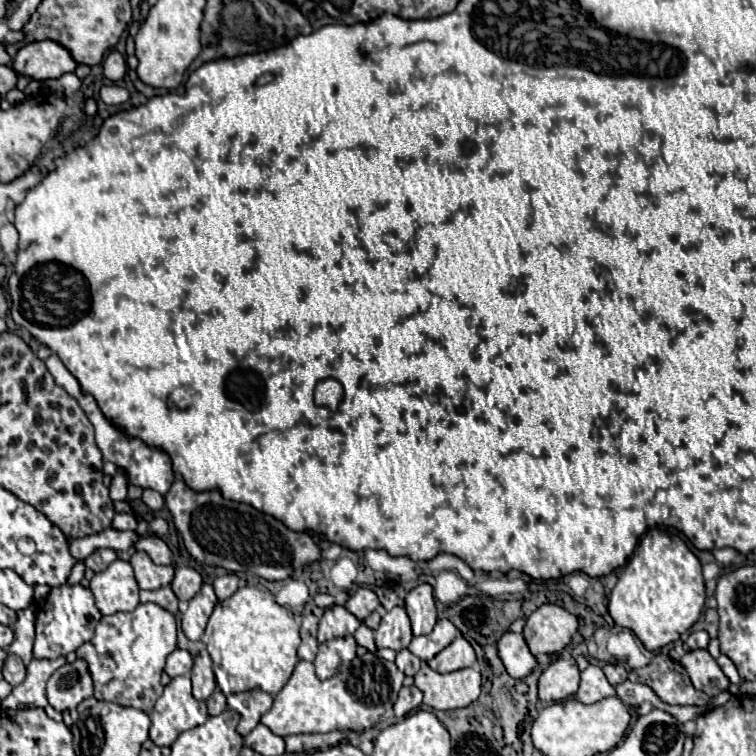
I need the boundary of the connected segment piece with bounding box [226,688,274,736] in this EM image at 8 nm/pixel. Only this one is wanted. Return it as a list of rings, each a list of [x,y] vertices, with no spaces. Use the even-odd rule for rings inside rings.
[[[258,688],[248,690],[248,692],[230,694],[226,704],[230,710],[236,710],[240,714],[240,722],[238,722],[236,732],[246,736],[260,722],[260,716],[272,708],[272,702],[274,702],[272,696],[258,690]]]

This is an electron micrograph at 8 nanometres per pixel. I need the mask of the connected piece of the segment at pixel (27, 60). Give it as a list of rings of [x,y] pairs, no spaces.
[[[52,40],[26,44],[12,62],[12,70],[34,80],[60,78],[64,72],[74,72],[74,68],[76,62],[70,52]]]

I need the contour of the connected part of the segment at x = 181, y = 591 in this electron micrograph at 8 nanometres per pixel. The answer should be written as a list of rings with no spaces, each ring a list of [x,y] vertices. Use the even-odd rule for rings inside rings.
[[[176,568],[176,574],[170,586],[176,598],[180,598],[180,602],[188,602],[200,590],[202,578],[194,568]]]

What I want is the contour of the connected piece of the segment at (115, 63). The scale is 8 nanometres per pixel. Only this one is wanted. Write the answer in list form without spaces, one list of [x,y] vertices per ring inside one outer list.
[[[112,50],[104,60],[104,76],[112,82],[120,80],[126,72],[126,60],[118,50]]]

